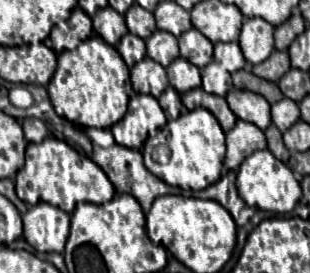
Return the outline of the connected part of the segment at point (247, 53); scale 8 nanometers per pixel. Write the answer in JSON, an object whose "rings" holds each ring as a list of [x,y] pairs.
{"rings":[[[247,18],[243,22],[239,46],[249,66],[261,64],[273,52],[273,26],[261,18]]]}

